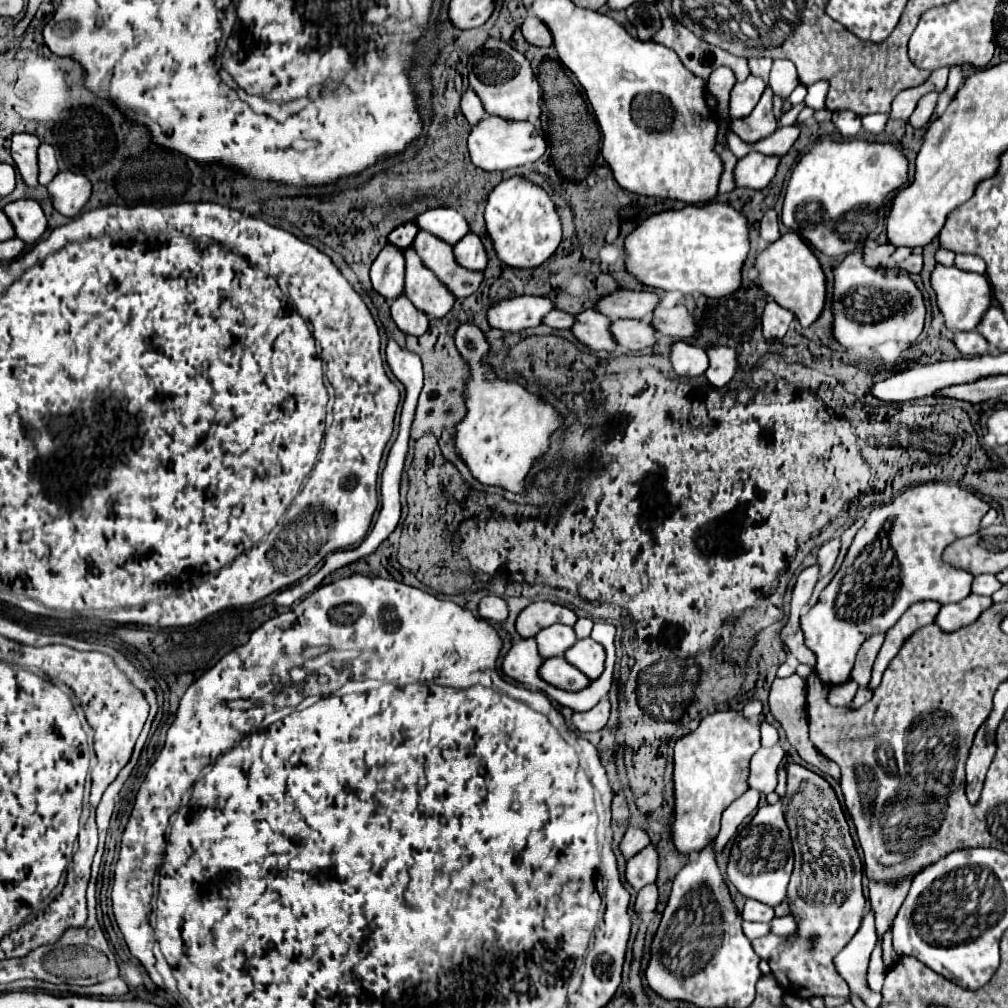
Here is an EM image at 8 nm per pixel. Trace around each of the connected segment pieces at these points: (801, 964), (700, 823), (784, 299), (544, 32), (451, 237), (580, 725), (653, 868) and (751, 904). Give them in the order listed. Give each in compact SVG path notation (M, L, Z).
M790 763L788 791L782 803L796 859L788 885L788 901L798 923L798 933L788 941L786 937L770 933L754 939L752 947L760 959L770 963L774 977L786 993L802 999L810 999L814 995L848 997L850 989L836 971L834 957L854 937L864 917L866 899L862 893L862 863L858 851L850 837L848 823L834 789L814 771Z
M722 711L704 717L698 729L682 739L676 741L674 747L674 791L676 791L676 811L674 811L674 845L680 853L700 851L706 847L716 835L722 811L738 799L748 789L748 773L750 773L750 759L760 749L760 725L750 723L738 711Z
M788 231L776 243L756 257L756 269L760 271L760 289L774 297L778 305L790 309L802 327L810 327L824 311L826 305L826 277L822 265L806 241L798 233Z
M528 15L524 25L522 25L522 35L526 37L528 43L538 45L538 47L552 47L554 39L550 37L550 29L546 29L546 25L542 25L542 21L538 21L538 17Z
M436 207L422 213L416 219L416 225L452 245L458 243L470 231L470 227L466 225L466 219L450 207Z
M602 699L594 709L586 711L586 713L574 713L572 721L574 721L576 729L582 733L596 733L606 727L608 717L610 717L610 701Z
M648 845L646 849L642 849L640 853L636 853L634 857L628 859L628 867L626 867L626 881L638 891L644 885L650 885L656 881L656 873L658 873L658 851L654 849L654 845Z
M748 899L746 905L744 905L744 911L742 911L742 919L744 921L764 921L764 923L768 923L768 921L774 919L774 909L770 905Z

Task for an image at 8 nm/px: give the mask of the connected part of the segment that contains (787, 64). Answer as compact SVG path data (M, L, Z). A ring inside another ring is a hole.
M776 59L774 65L772 65L770 81L768 81L768 85L772 87L772 91L774 91L776 95L780 95L780 97L774 95L774 113L776 113L776 117L780 117L782 111L784 111L784 113L790 111L790 107L792 107L790 101L786 101L786 109L782 109L782 103L784 103L784 99L796 89L798 83L800 83L800 81L798 81L798 77L796 77L796 67L794 67L794 63L792 63L792 61L786 61L786 59Z

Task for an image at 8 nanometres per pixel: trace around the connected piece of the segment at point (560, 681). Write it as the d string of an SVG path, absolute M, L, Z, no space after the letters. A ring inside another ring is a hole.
M564 657L546 659L540 667L540 677L562 691L582 691L586 685L590 685L590 679L572 667Z

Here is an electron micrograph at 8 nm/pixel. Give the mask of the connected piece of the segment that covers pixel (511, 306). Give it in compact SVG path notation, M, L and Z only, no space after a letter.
M514 297L494 305L488 311L490 327L502 331L520 333L528 327L542 323L542 317L554 309L554 303L548 297Z

